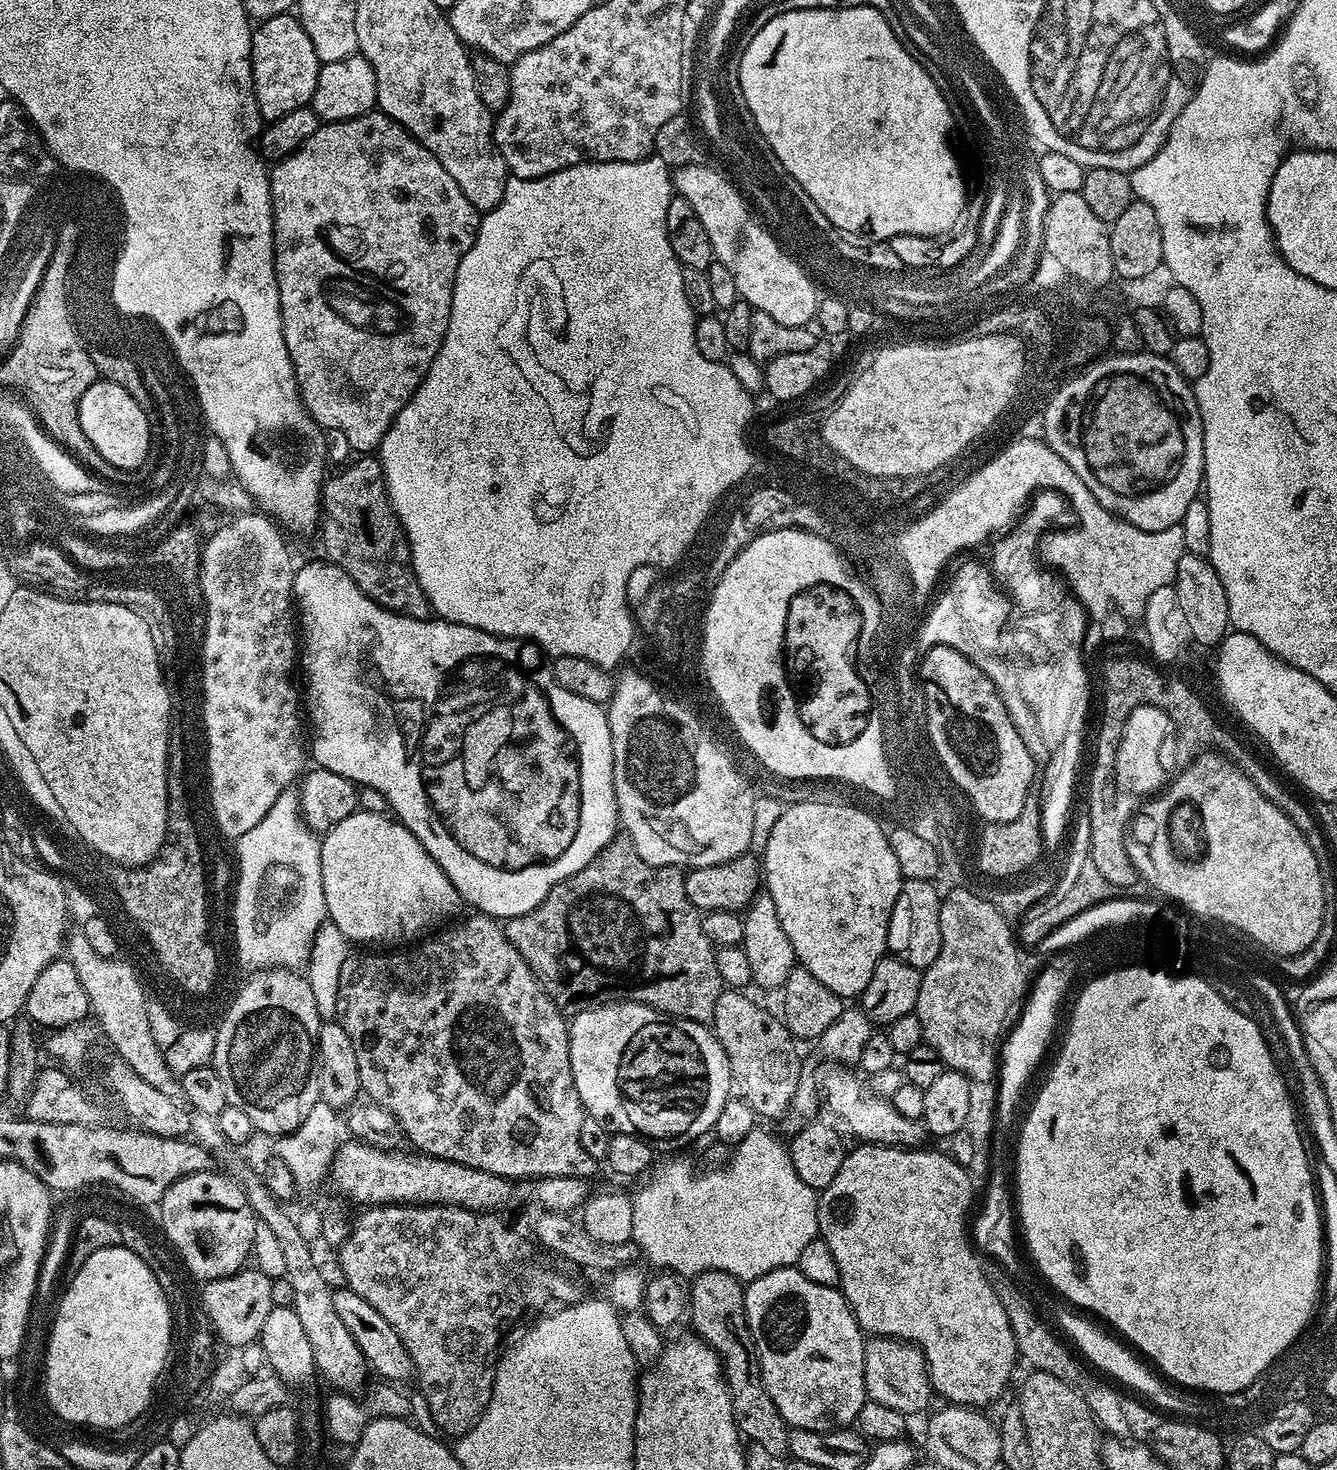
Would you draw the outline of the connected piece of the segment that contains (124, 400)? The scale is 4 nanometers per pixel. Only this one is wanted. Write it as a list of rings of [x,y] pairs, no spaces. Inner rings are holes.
[[[105,378],[97,379],[82,394],[80,403],[80,421],[86,438],[94,442],[98,454],[119,468],[145,467],[148,447],[152,444],[152,428],[148,425],[148,416],[144,408],[124,389],[123,383],[116,383]]]

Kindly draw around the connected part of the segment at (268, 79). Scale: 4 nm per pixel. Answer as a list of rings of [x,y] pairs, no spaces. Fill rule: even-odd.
[[[295,15],[261,19],[252,34],[252,89],[261,121],[277,120],[282,114],[290,114],[290,110],[309,107],[314,86],[318,86],[320,65],[318,54],[314,54],[314,42],[310,42]]]

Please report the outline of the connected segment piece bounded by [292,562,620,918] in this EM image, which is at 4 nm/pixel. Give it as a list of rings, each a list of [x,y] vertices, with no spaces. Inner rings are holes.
[[[323,562],[324,564],[300,564],[296,570],[294,578],[294,586],[292,594],[295,603],[298,605],[298,628],[302,633],[302,664],[304,660],[304,684],[308,689],[303,689],[302,696],[306,701],[306,712],[312,715],[312,724],[316,727],[316,733],[310,736],[310,756],[312,756],[317,765],[334,774],[341,775],[342,778],[352,781],[357,786],[373,788],[382,794],[386,794],[388,799],[388,807],[394,813],[395,819],[404,827],[410,830],[410,834],[414,834],[414,838],[418,838],[418,842],[430,854],[430,858],[434,858],[434,862],[438,862],[438,866],[446,874],[446,878],[450,878],[450,882],[458,890],[461,901],[465,905],[473,904],[477,913],[483,914],[489,918],[511,918],[513,916],[521,916],[530,910],[534,910],[546,898],[546,894],[550,894],[550,890],[554,886],[558,886],[558,882],[562,882],[566,878],[570,878],[574,874],[578,874],[578,870],[582,870],[589,862],[604,851],[609,844],[615,841],[618,835],[618,825],[620,824],[620,811],[616,808],[616,795],[614,794],[614,758],[612,757],[612,739],[610,738],[610,726],[608,725],[607,711],[601,705],[594,701],[588,701],[586,698],[579,697],[578,694],[572,694],[569,690],[563,689],[562,686],[556,684],[553,676],[524,676],[524,672],[512,672],[512,668],[508,668],[508,664],[500,664],[500,660],[496,660],[496,652],[500,652],[500,656],[504,656],[504,660],[508,660],[508,648],[496,648],[496,635],[493,632],[483,632],[477,628],[471,628],[465,624],[455,624],[453,620],[445,620],[443,618],[429,618],[427,620],[419,620],[413,616],[402,616],[398,612],[392,612],[388,608],[375,604],[368,595],[344,573],[337,564],[331,562]]]

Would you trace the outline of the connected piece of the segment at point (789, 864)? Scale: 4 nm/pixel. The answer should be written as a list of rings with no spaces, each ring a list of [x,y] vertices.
[[[805,800],[802,804],[790,804],[783,809],[778,822],[770,830],[770,838],[762,853],[762,876],[766,881],[767,895],[774,898],[774,906],[778,914],[778,922],[782,922],[782,930],[786,930],[786,938],[790,938],[790,946],[794,946],[794,954],[799,967],[810,970],[818,982],[830,986],[834,994],[845,998],[858,998],[866,990],[866,982],[874,975],[874,966],[888,952],[888,927],[890,926],[890,914],[894,910],[894,902],[900,893],[902,877],[898,870],[898,861],[894,858],[894,850],[890,850],[888,832],[883,828],[877,817],[865,812],[863,807],[851,808],[843,802],[821,802],[819,800]]]

